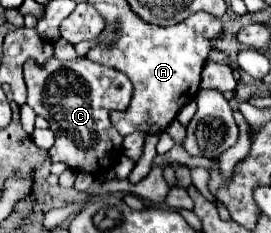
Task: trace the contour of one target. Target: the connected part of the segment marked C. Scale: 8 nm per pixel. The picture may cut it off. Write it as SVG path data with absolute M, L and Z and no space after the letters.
M87 58L83 60L49 60L45 68L37 68L35 60L25 62L25 84L29 106L35 114L49 122L55 132L55 144L49 148L51 162L65 162L75 172L99 176L111 168L123 148L123 136L111 126L109 112L125 110L133 96L133 82L125 72L109 68Z

